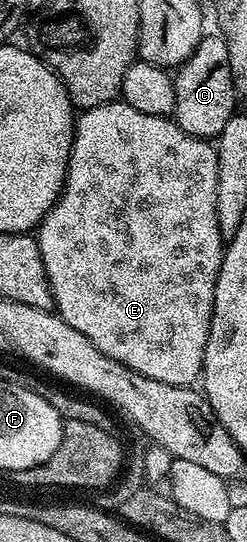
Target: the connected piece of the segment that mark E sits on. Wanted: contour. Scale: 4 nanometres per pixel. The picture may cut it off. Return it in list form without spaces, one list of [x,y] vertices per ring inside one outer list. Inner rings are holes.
[[[122,100],[98,104],[83,111],[74,122],[64,191],[52,205],[52,211],[40,223],[38,241],[42,264],[52,289],[55,313],[66,320],[70,328],[78,328],[78,332],[82,332],[82,336],[86,336],[86,340],[98,348],[98,352],[142,376],[150,376],[150,380],[162,380],[162,384],[192,386],[195,378],[197,381],[201,377],[206,340],[210,336],[214,288],[226,249],[226,240],[218,228],[218,156],[211,141],[190,136],[190,132],[182,132],[171,117],[146,116],[146,112],[138,112],[138,108],[130,108],[130,104]]]

